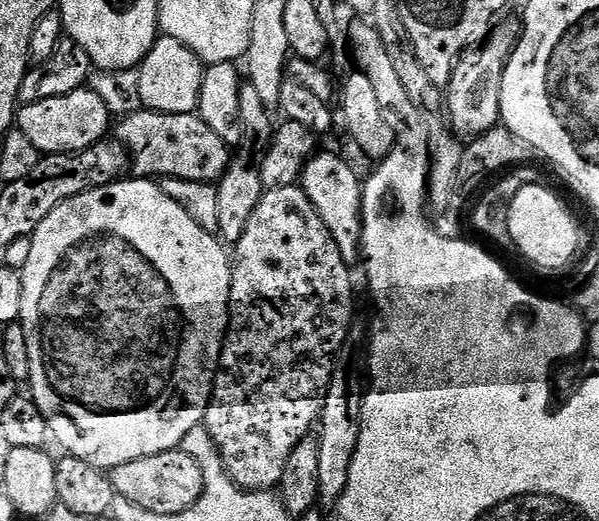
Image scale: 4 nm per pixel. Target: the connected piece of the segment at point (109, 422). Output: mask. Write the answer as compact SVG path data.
M120 178L113 184L88 188L86 192L61 202L53 214L37 226L29 246L29 262L25 262L21 269L23 293L19 320L29 346L29 396L44 416L48 433L64 448L64 453L81 458L94 468L110 470L137 458L174 452L182 445L189 430L204 423L215 370L219 367L219 352L223 349L223 337L227 331L231 266L228 249L212 233L201 230L201 226L197 226L197 222L193 222L193 218L189 218L189 214L185 214L185 210L166 196L162 187L151 178Z

